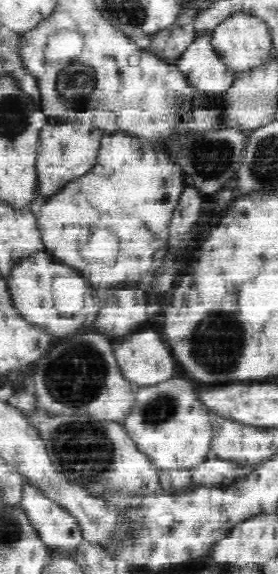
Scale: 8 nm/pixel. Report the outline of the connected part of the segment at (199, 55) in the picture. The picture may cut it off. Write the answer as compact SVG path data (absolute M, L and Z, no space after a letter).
M205 27L204 30L197 31L192 44L188 46L186 52L174 64L178 65L180 71L187 74L190 81L201 88L201 90L229 90L238 72L236 72L236 68L232 67L232 64L229 64L219 54L218 50L214 49L212 39L213 30L211 28Z

